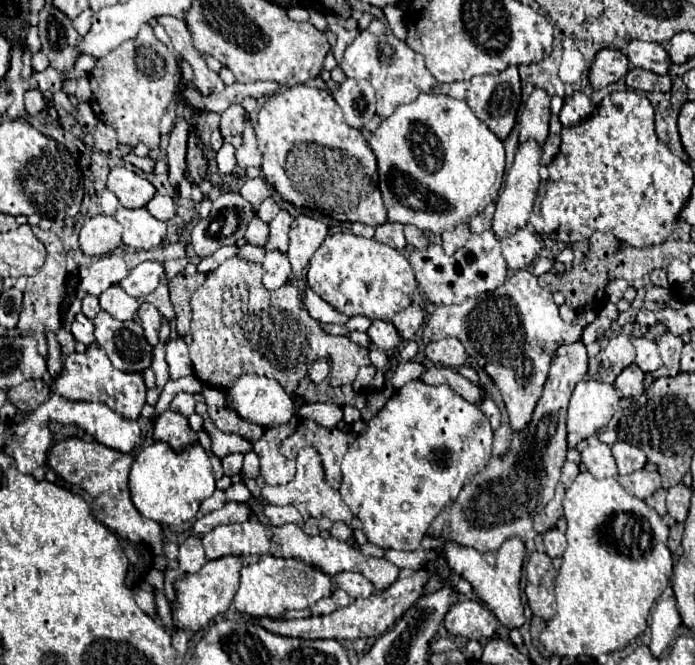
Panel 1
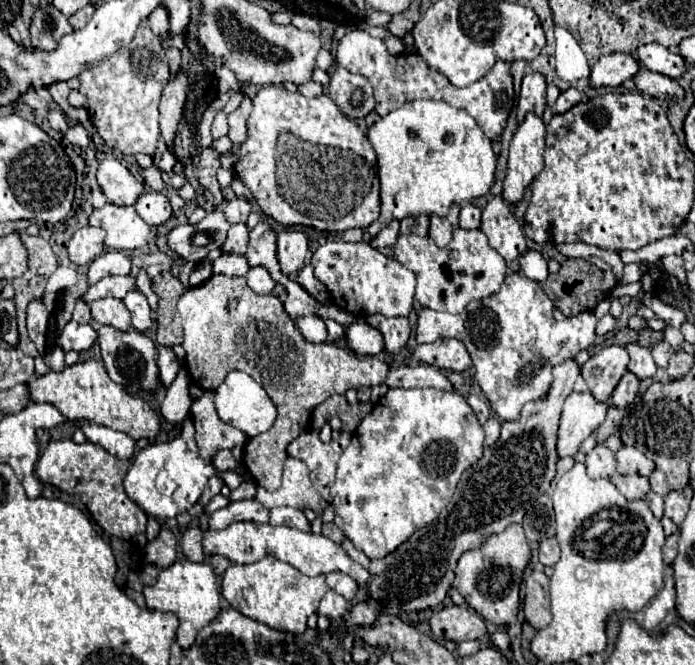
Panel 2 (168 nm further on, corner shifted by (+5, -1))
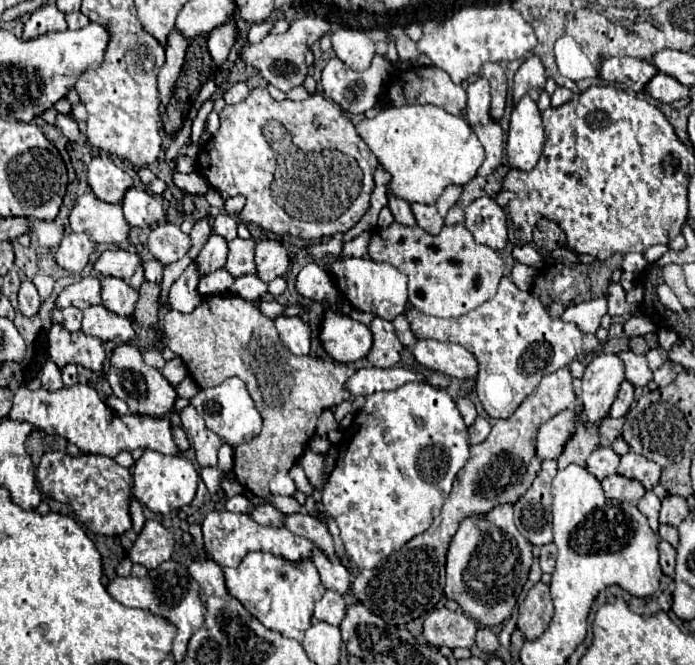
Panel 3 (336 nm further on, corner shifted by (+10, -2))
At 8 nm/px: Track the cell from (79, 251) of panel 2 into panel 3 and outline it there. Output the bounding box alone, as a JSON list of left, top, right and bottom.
[56,233,94,273]

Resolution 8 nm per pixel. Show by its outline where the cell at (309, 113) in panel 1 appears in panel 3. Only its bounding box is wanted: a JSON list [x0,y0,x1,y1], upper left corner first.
[196,87,378,239]

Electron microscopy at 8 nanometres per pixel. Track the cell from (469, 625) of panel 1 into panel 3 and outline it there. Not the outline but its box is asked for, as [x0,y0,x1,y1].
[424,607,478,647]

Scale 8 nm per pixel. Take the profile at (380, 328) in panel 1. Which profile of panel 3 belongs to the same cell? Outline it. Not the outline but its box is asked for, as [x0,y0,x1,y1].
[320,311,372,363]

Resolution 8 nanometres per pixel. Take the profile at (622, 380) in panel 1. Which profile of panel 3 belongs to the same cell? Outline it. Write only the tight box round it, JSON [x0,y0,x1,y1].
[610,381,634,417]

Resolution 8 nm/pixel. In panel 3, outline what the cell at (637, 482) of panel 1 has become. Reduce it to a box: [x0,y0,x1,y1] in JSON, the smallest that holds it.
[602,475,646,503]

